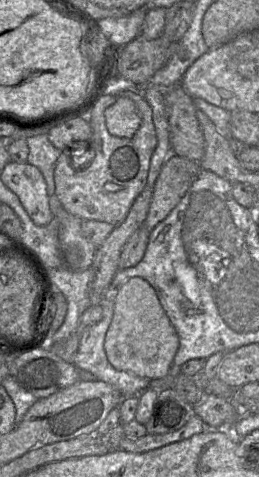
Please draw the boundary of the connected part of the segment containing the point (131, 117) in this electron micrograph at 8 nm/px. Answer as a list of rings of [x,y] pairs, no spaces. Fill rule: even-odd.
[[[119,96],[104,112],[108,132],[118,138],[132,138],[141,124],[141,117],[133,100]]]

